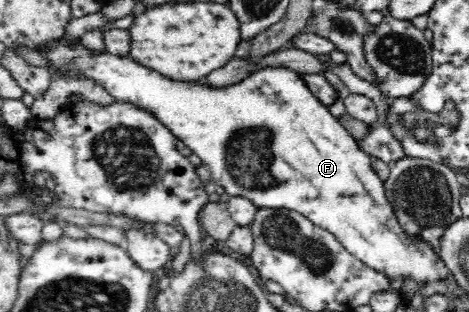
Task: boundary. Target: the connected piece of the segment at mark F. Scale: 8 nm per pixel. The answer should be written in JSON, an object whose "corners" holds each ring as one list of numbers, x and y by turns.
{"corners":[[61,35,59,38,49,39,44,45,40,46,40,53,46,60,44,66,51,78,62,74,68,78,82,78,82,80,90,80,94,84,98,84,105,92,108,92,117,103,129,103,145,112,154,116,171,134,174,134,178,140,186,144,193,154,197,154,202,160,202,164,207,164,211,170,211,174,220,184,225,188,225,192,231,196,244,196,253,201,257,208,287,208,288,210,299,212,305,216,313,225,331,232,331,235,337,239,341,247,349,252,356,260,365,263,369,268,382,273,387,279,396,281,413,281,421,287,429,286,434,282,447,282,450,272,446,267,445,262,438,256,438,252,434,247,420,236,410,236,398,222,394,209,391,206,390,200,387,198,384,181,381,180,374,168,371,166,370,157,359,148,358,141,354,136,348,132,340,121,331,114,326,105,323,105,316,98,305,80,298,75,297,72,287,68,263,68,259,72,253,73,251,76,240,80,239,83,227,85,224,87,215,87,204,79,196,81,180,81,167,78,159,74,159,72,139,64,134,58,129,55,113,55,109,51,93,51,89,47,85,47,82,41,73,41,67,39,67,35]]}

